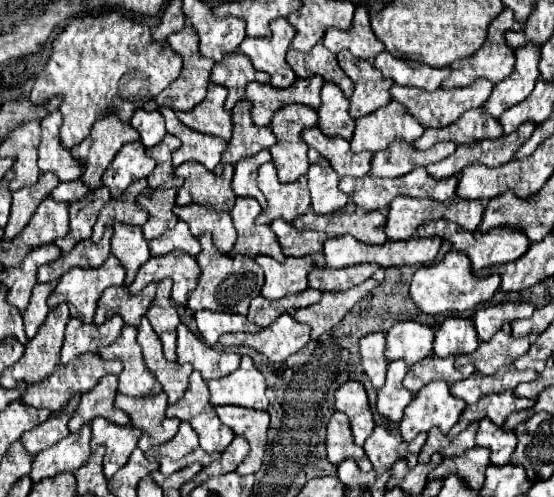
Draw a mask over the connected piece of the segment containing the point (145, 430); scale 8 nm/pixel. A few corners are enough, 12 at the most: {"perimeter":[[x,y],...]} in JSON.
{"perimeter":[[164,392],[116,394],[116,408],[142,430],[146,452],[176,436],[180,420],[166,416]]}

